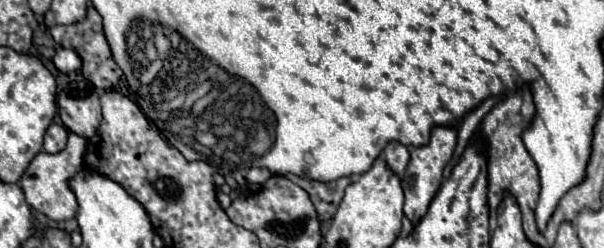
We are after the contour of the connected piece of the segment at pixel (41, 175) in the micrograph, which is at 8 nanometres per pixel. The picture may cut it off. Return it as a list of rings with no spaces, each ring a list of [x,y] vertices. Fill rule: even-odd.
[[[70,133],[70,139],[66,143],[66,151],[60,153],[38,153],[32,163],[28,165],[28,169],[24,171],[24,175],[20,177],[20,187],[26,195],[26,201],[30,207],[34,207],[36,211],[44,213],[48,219],[52,221],[68,221],[76,215],[78,203],[74,199],[74,193],[68,187],[68,179],[72,177],[72,173],[78,171],[78,165],[84,163],[84,153],[86,153],[86,139]]]

